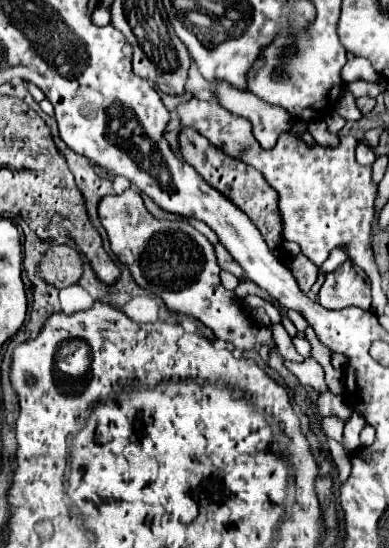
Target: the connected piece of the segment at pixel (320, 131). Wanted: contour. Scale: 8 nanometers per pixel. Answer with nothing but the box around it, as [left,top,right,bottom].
[308,120,338,146]

